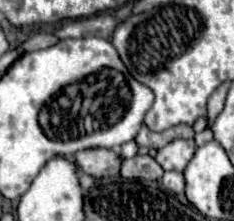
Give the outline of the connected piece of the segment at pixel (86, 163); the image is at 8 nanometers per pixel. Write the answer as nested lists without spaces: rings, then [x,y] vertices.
[[[83,149],[73,155],[73,163],[79,171],[93,177],[115,177],[119,175],[121,157],[111,149]]]

